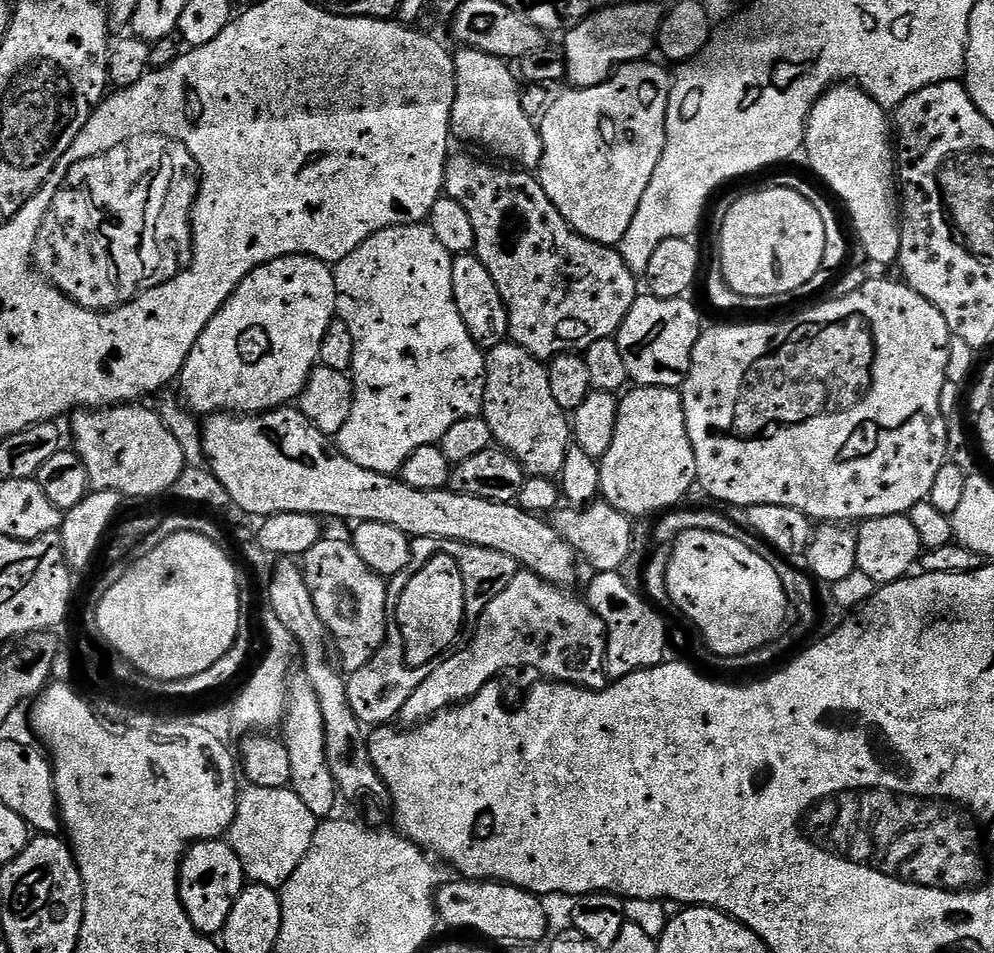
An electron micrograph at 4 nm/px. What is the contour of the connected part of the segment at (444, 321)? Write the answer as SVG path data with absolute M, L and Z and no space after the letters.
M427 223L410 224L399 228L387 228L374 234L358 246L346 258L342 258L334 266L336 277L336 311L339 319L350 326L350 335L354 337L354 362L352 363L352 409L350 418L346 418L346 426L334 437L334 443L341 454L350 458L350 462L358 462L366 470L381 472L387 476L399 473L406 458L414 454L422 446L439 445L446 430L454 426L454 422L462 422L462 418L481 415L484 406L484 387L486 386L485 353L470 338L470 330L466 330L466 322L462 322L462 314L458 314L458 306L454 302L454 278L452 277L453 255L434 238L434 230Z

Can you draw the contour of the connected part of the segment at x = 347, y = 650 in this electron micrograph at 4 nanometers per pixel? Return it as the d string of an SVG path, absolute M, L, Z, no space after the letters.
M322 538L304 555L302 567L314 606L336 642L343 671L351 674L368 665L388 631L390 597L385 577L370 570L347 539Z

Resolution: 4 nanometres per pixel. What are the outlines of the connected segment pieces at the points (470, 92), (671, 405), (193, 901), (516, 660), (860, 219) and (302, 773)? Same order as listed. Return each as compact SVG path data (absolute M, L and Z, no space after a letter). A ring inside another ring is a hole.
M461 47L455 53L452 65L456 71L456 93L452 107L451 135L468 144L477 144L512 166L524 170L540 167L542 138L537 121L526 118L521 81L511 67L497 56Z
M633 387L619 397L614 442L599 461L603 499L629 518L672 510L697 483L696 459L686 430L684 398L675 388Z
M227 839L198 840L180 862L180 901L196 931L209 937L223 933L234 902L246 887L244 867Z
M527 570L517 571L516 577L479 613L480 625L472 636L472 645L454 653L430 678L422 680L421 685L410 695L406 704L400 710L399 719L405 720L408 726L423 725L425 720L439 716L441 712L447 712L449 708L455 708L478 694L482 686L493 683L503 672L512 672L515 668L533 668L541 672L541 677L552 682L577 684L580 688L599 690L607 688L610 680L606 675L606 661L608 658L608 627L602 622L602 618L583 599L575 600L567 596L563 587L551 584Z
M841 82L825 92L812 108L806 133L807 152L813 170L832 187L831 195L852 211L852 224L856 227L856 236L865 254L876 264L895 265L900 258L902 208L898 203L898 156L894 151L894 132L890 127L889 113L859 86Z
M304 690L304 692L291 693L284 724L285 730L284 743L290 754L290 786L316 819L327 819L335 813L333 810L336 800L338 801L338 789L325 757L325 724L322 710L318 706L318 698L313 692Z

